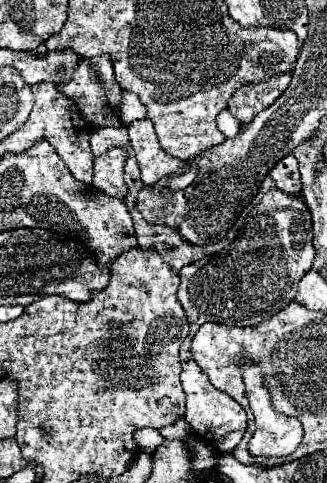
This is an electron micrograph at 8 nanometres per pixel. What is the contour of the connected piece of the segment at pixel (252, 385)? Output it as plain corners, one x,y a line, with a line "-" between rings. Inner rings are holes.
247,361
242,364
242,376
244,376
244,384
246,384
246,398
250,400
250,408
256,416
256,432
248,444
248,450
252,456
264,456
264,458
272,458
272,456
286,456
292,454
300,442
302,442
302,424
298,422
298,418
286,416
282,412
278,412
272,406
270,400
270,390
264,384
264,373
252,362

